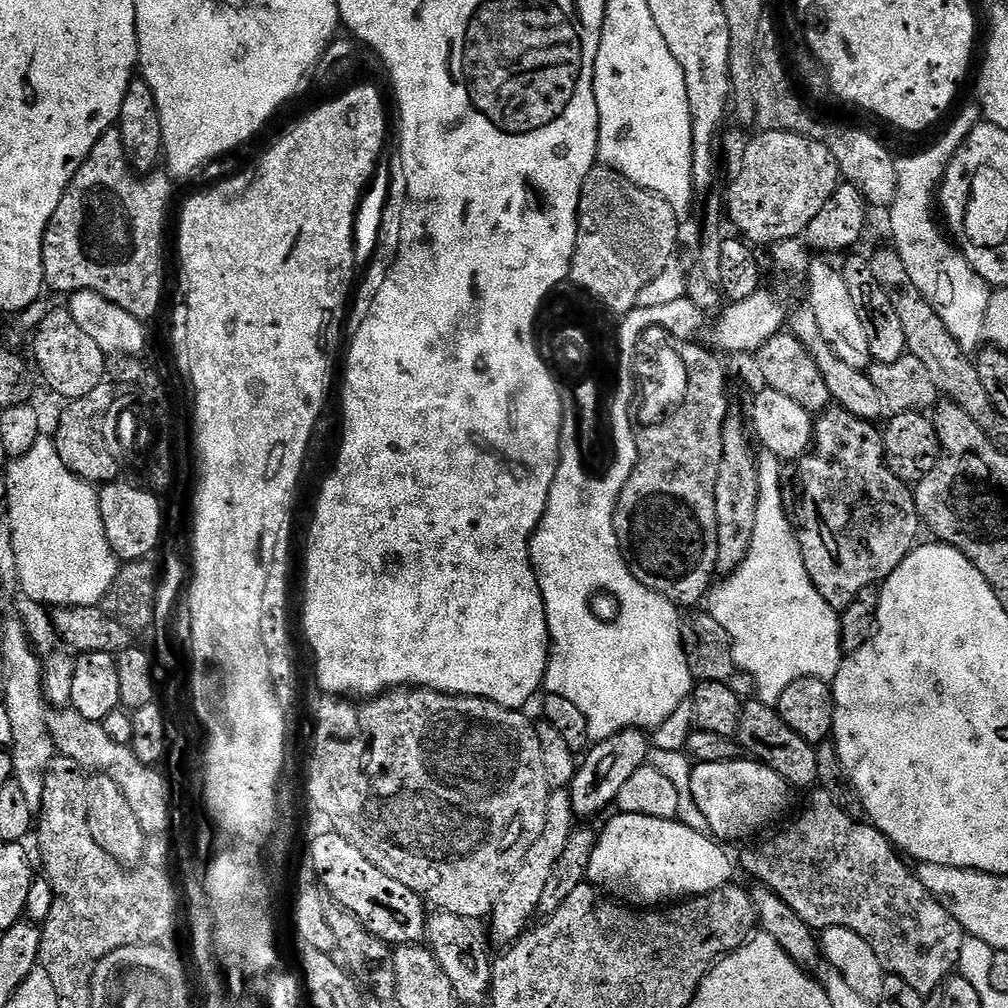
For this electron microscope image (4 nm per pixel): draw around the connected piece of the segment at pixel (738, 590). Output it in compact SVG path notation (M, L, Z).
M761 451L756 458L758 472L758 510L754 514L754 534L746 558L724 580L711 589L706 600L707 611L726 630L732 644L732 657L738 667L750 674L756 683L755 699L775 705L782 698L782 690L798 678L818 678L833 681L840 669L840 661L846 653L840 649L840 612L818 594L810 574L806 574L806 562L802 562L802 550L798 546L796 530L788 520L784 509L784 486L780 476L782 462L772 452Z

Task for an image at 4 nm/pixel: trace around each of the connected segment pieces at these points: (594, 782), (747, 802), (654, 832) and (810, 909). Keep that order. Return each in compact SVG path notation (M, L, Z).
M627 728L605 740L597 740L587 749L582 763L577 767L576 777L570 785L572 815L596 816L603 808L612 808L618 798L618 790L628 781L634 770L648 763L649 733L638 728Z
M755 758L696 764L692 769L692 800L700 811L700 820L708 823L707 831L720 842L744 840L754 835L759 828L766 827L771 820L778 819L788 804L788 792L790 785Z
M620 812L603 829L599 829L594 854L590 854L590 870L587 883L601 893L640 910L652 910L669 902L704 896L723 888L733 879L734 860L723 852L721 845L711 835L700 833L699 827L681 824L679 819L663 820L642 814Z
M822 790L812 794L800 817L785 832L762 841L757 848L746 849L740 860L738 856L739 867L741 864L757 885L768 887L786 902L813 930L842 926L866 938L887 975L902 978L902 982L914 986L920 996L931 997L931 992L935 993L957 971L959 951L966 935L964 927L952 917L946 906L942 906L942 902L934 899L926 886L922 886L915 871L903 864L901 853L888 837L871 823L846 815L830 794Z

